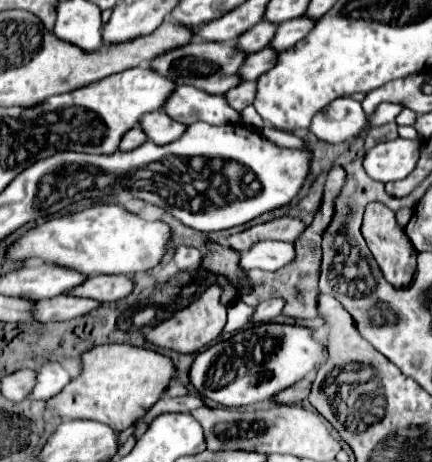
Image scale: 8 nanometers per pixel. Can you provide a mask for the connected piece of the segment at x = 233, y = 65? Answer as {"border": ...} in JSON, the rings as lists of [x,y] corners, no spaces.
{"border":[[[192,41],[186,47],[172,49],[170,53],[164,53],[152,61],[154,71],[162,73],[164,77],[172,79],[176,85],[194,85],[198,89],[204,89],[208,93],[222,95],[230,89],[234,89],[242,79],[238,77],[238,69],[242,67],[242,61],[246,59],[246,53],[236,49],[236,43],[216,43],[216,41]]]}

